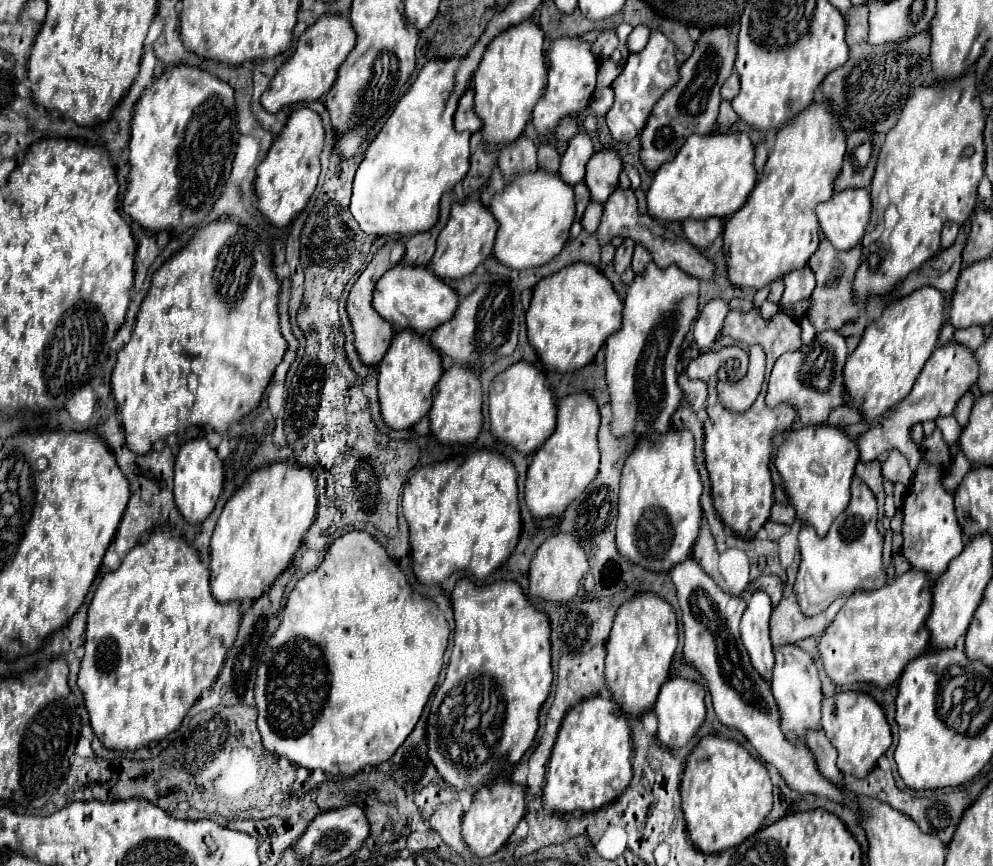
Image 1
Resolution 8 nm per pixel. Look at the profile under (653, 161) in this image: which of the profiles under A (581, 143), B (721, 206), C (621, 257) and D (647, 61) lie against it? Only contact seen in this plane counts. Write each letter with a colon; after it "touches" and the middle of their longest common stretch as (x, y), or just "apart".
A: apart
B: touches (681, 146)
C: apart
D: touches (657, 101)

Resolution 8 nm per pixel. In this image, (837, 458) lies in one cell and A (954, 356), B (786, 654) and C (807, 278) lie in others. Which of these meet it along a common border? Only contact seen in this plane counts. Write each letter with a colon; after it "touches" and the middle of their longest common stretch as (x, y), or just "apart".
A: touches (857, 447)
B: apart
C: apart

